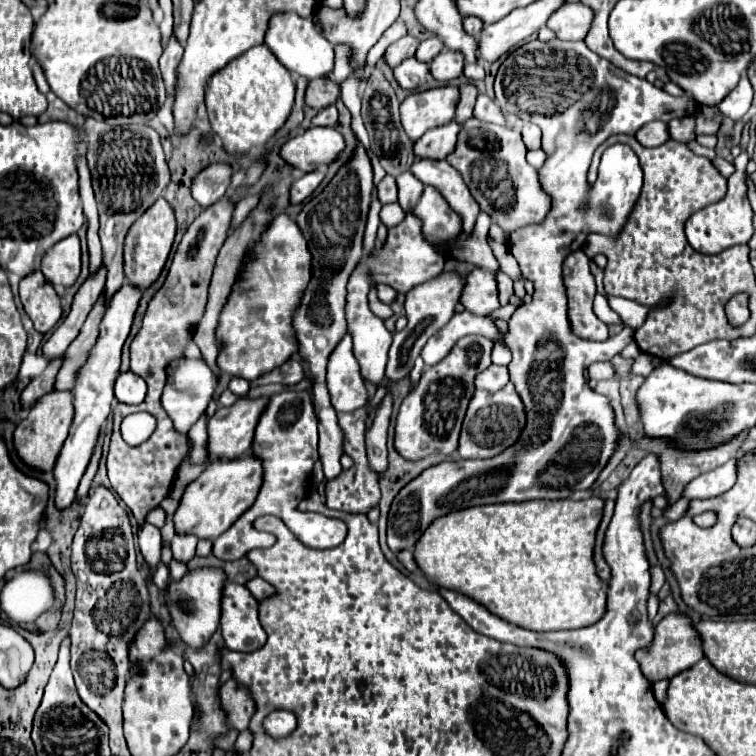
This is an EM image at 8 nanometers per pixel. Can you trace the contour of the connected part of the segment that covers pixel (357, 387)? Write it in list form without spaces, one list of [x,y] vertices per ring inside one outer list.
[[[349,333],[329,357],[327,387],[331,393],[331,405],[337,413],[353,413],[367,403],[365,383],[353,357],[353,339]]]

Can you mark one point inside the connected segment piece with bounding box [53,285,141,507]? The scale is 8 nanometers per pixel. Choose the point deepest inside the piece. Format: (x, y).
(93, 392)

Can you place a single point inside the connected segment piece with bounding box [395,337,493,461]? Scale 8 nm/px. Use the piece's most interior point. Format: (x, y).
(429, 420)

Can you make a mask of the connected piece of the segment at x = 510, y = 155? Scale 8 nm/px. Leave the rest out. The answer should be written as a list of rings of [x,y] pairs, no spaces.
[[[467,121],[459,131],[455,151],[447,155],[447,163],[463,175],[481,211],[485,211],[507,235],[525,225],[541,223],[551,211],[551,197],[547,197],[539,185],[539,173],[527,163],[525,151],[521,133],[503,131],[499,125],[485,121]]]

